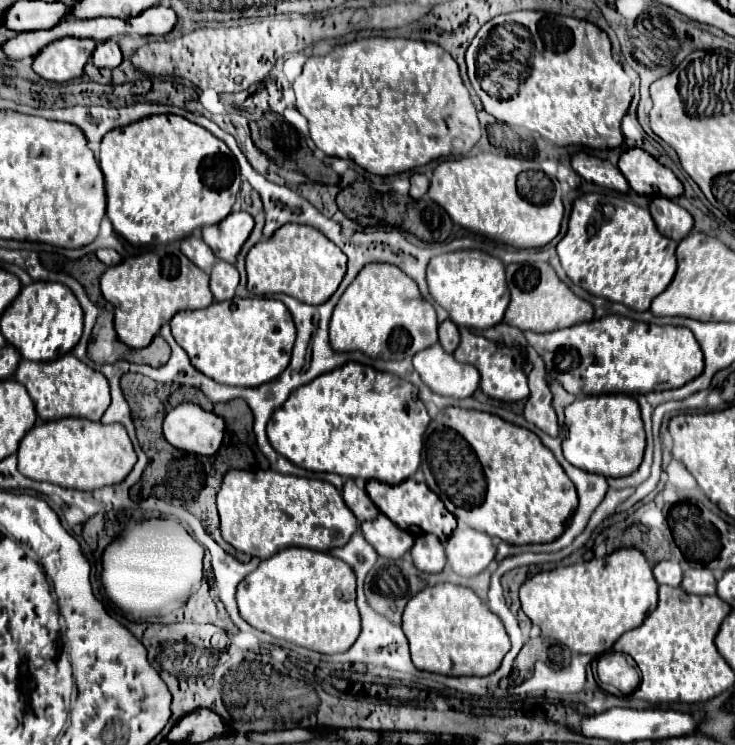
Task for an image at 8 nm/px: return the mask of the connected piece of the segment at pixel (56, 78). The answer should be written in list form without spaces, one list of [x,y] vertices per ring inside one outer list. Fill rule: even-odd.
[[[65,37],[49,43],[33,59],[33,71],[45,81],[65,83],[83,75],[83,67],[95,49],[93,39]]]

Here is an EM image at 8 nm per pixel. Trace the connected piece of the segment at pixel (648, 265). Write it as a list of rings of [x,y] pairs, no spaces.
[[[589,193],[573,203],[573,211],[569,217],[569,231],[559,241],[557,253],[567,277],[581,285],[591,295],[623,303],[635,311],[647,311],[651,301],[671,283],[677,261],[675,261],[675,247],[677,243],[665,235],[661,235],[651,219],[647,209],[641,209],[633,203],[619,203],[617,209],[607,197],[599,193]]]

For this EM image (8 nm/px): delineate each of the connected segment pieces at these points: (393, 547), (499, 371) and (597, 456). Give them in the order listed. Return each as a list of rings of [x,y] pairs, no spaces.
[[[379,513],[377,519],[363,521],[361,531],[363,537],[375,547],[375,551],[381,557],[397,559],[413,547],[413,537],[397,525],[393,525],[393,521],[389,521],[389,517],[385,517],[383,513]]]
[[[463,329],[459,347],[455,349],[453,357],[461,363],[469,363],[469,365],[477,367],[477,371],[481,373],[481,389],[485,395],[501,399],[501,401],[519,401],[529,395],[527,375],[523,371],[525,353],[521,353],[519,347],[505,347],[501,343],[489,341],[481,335],[473,335],[467,329]]]
[[[615,393],[577,399],[565,409],[565,427],[567,435],[563,439],[563,455],[579,469],[605,477],[625,477],[643,461],[645,431],[639,405],[631,395]]]

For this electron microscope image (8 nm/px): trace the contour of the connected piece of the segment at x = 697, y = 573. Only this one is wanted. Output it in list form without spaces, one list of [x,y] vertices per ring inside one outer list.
[[[687,569],[687,571],[683,571],[681,587],[687,593],[713,595],[715,593],[715,575],[709,569]]]

